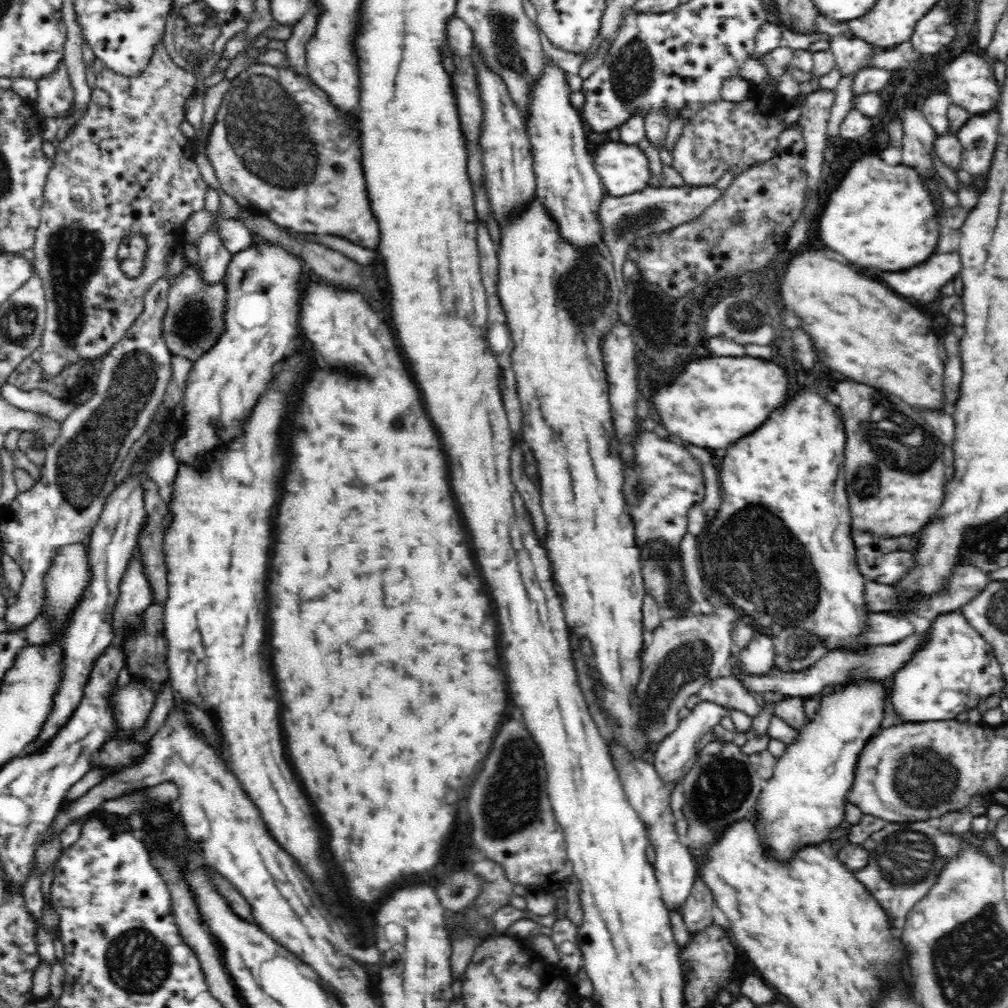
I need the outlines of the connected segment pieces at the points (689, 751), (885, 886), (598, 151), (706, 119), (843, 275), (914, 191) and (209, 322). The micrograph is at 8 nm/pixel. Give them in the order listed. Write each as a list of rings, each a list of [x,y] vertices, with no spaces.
[[[701,700],[700,704],[696,704],[686,718],[682,719],[678,726],[655,746],[654,768],[658,771],[658,775],[664,781],[674,782],[682,779],[698,753],[696,741],[699,741],[705,733],[720,725],[724,718],[730,718],[730,714],[732,714],[730,707],[716,704],[710,700]]]
[[[931,821],[886,823],[884,829],[874,832],[861,844],[869,852],[868,864],[854,876],[884,908],[894,930],[901,931],[906,924],[908,912],[934,887],[947,860],[958,855],[963,841],[963,838],[936,829]]]
[[[602,140],[590,155],[608,194],[629,195],[648,185],[648,159],[636,145]]]
[[[772,76],[765,80],[760,86],[751,89],[745,100],[740,102],[716,101],[706,106],[702,106],[691,119],[684,123],[684,128],[680,132],[680,137],[674,142],[671,152],[671,165],[676,172],[684,179],[686,185],[693,187],[713,186],[720,180],[728,170],[738,177],[746,170],[754,166],[762,166],[768,160],[774,158],[774,152],[778,150],[780,136],[793,128],[794,123],[786,123],[784,114],[790,110],[794,98],[782,95],[778,89],[778,84]]]
[[[806,250],[786,264],[778,278],[778,288],[784,310],[800,320],[800,328],[810,337],[818,362],[826,368],[858,384],[890,392],[915,409],[952,409],[944,406],[943,373],[947,355],[942,340],[932,336],[932,322],[920,310],[892,294],[886,286],[852,272],[842,262],[822,256],[822,252]]]
[[[864,154],[854,160],[854,164],[830,192],[818,220],[818,238],[826,248],[838,252],[852,266],[878,272],[902,272],[934,254],[938,242],[938,220],[926,186],[922,186],[919,173],[914,168],[904,164],[888,166],[880,155]]]
[[[198,262],[185,265],[182,272],[175,276],[167,296],[167,311],[162,319],[162,339],[171,357],[185,358],[192,364],[196,364],[196,361],[204,357],[210,348],[217,344],[218,338],[225,332],[224,312],[225,305],[228,304],[225,293],[224,279],[213,283],[206,281],[202,277],[202,269],[198,267]]]

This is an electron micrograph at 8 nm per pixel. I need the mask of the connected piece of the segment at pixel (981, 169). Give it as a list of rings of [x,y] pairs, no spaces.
[[[993,109],[992,112],[971,116],[964,125],[957,134],[962,145],[959,168],[973,178],[986,180],[1000,136],[999,112]]]

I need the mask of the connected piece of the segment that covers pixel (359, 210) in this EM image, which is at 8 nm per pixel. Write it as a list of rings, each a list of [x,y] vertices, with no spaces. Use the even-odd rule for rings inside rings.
[[[259,62],[238,73],[223,97],[215,122],[209,128],[206,153],[220,188],[239,206],[266,214],[276,224],[297,234],[330,234],[376,251],[382,231],[369,206],[364,167],[361,166],[360,131],[312,79]]]

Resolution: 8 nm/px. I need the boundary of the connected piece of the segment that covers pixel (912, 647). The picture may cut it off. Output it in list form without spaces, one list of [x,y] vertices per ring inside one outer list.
[[[914,632],[908,638],[900,640],[900,642],[892,644],[892,646],[874,646],[874,648],[842,648],[834,649],[834,652],[826,652],[826,656],[807,668],[798,672],[784,672],[773,667],[770,672],[764,676],[745,676],[744,683],[750,692],[770,692],[770,690],[778,690],[784,697],[800,696],[806,698],[812,694],[821,693],[826,686],[830,684],[840,684],[848,679],[870,679],[878,678],[886,680],[888,676],[894,676],[898,672],[898,668],[904,668],[904,664],[908,664],[908,660],[912,660],[912,656],[924,644],[926,632]]]

